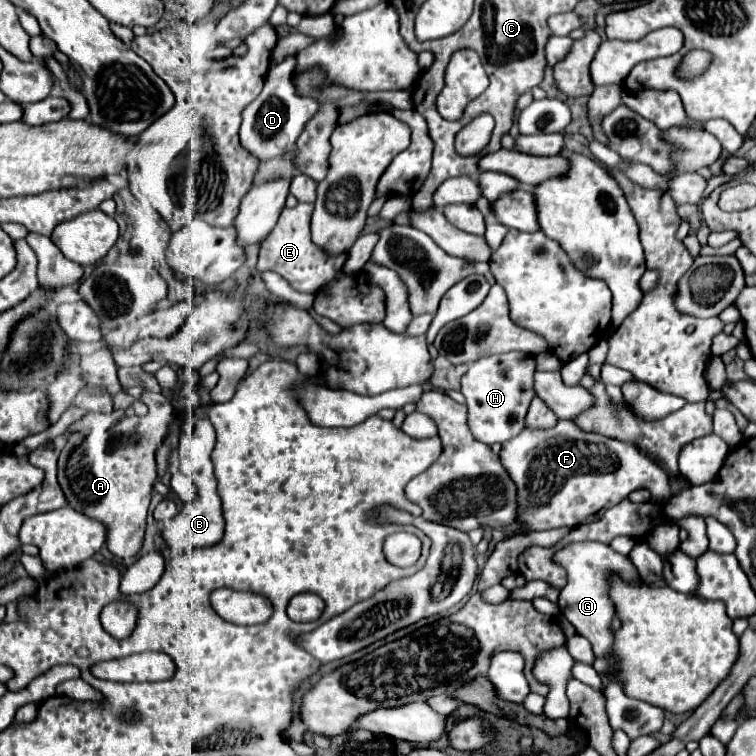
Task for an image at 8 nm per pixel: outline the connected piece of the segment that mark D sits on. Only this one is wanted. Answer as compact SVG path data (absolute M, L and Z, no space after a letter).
M287 55L277 67L273 67L267 75L265 87L261 95L245 107L243 111L243 123L241 123L241 145L247 147L251 155L255 155L259 161L269 161L277 155L287 153L295 139L299 137L299 131L303 131L303 125L311 115L317 111L317 103L313 99L301 99L295 95L295 89L291 87L291 73L295 69L295 55Z

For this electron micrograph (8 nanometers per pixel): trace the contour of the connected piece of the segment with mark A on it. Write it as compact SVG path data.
M147 393L145 403L149 407L145 417L123 417L103 433L97 433L95 429L71 433L59 455L59 485L63 487L69 505L99 519L107 527L107 547L121 559L135 557L141 549L145 517L157 481L155 453L167 437L175 417L175 407L171 407L171 399L163 393Z

